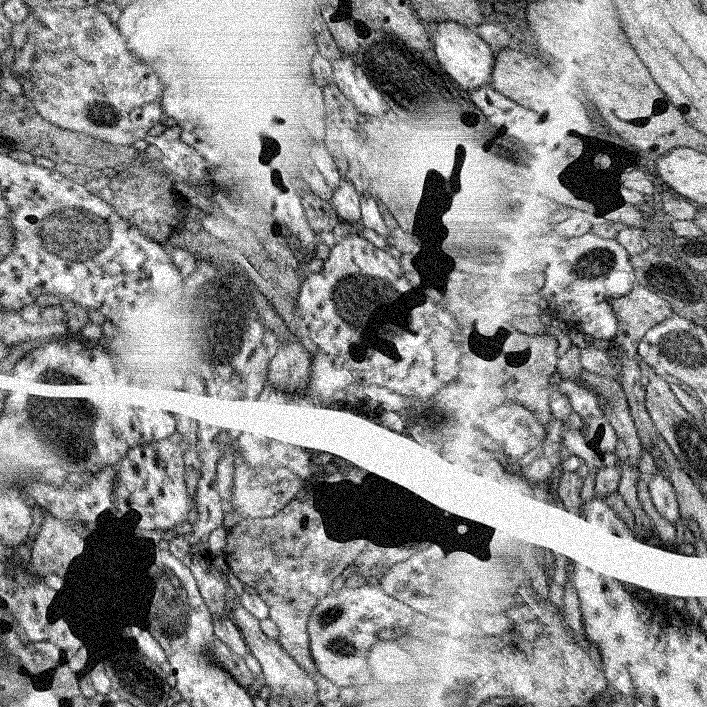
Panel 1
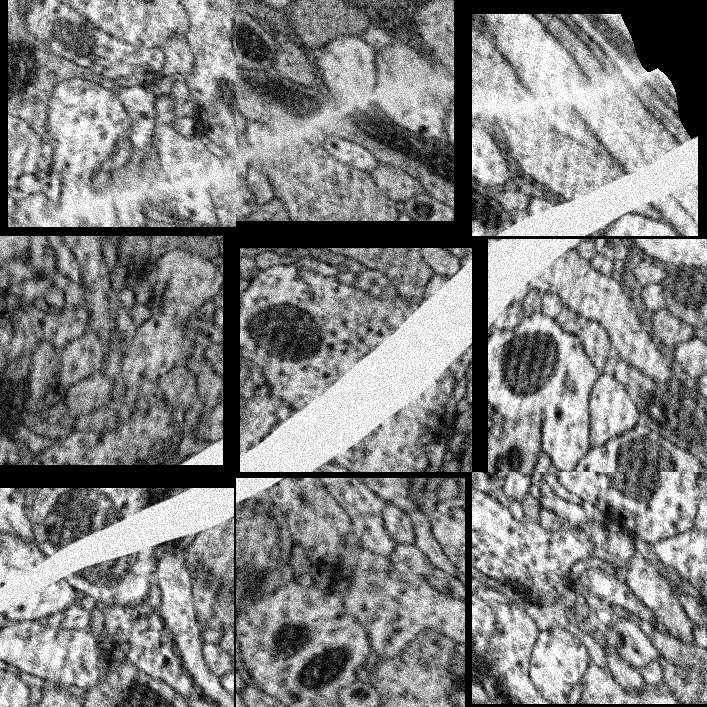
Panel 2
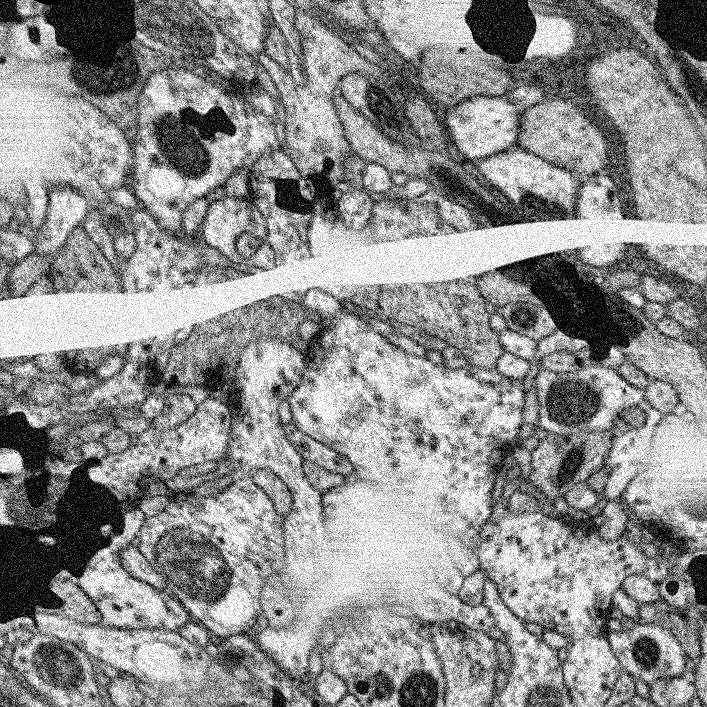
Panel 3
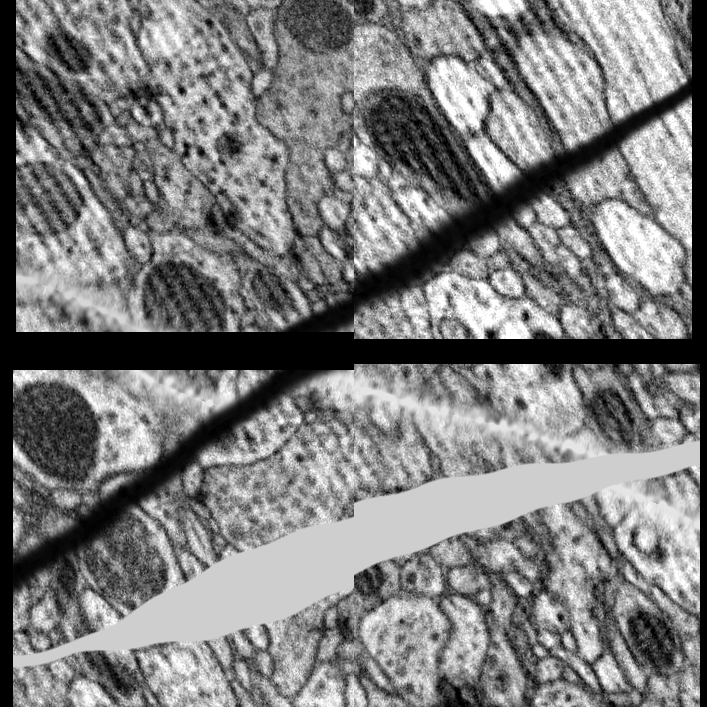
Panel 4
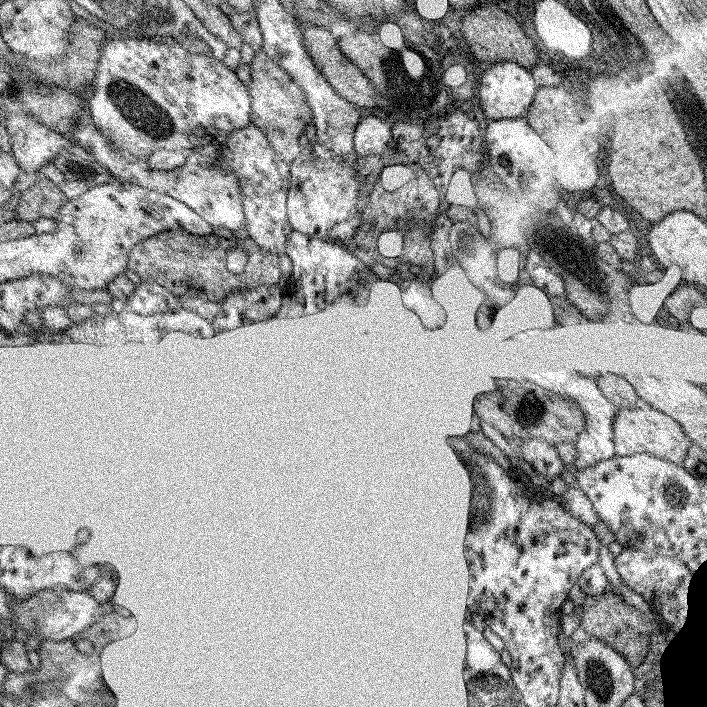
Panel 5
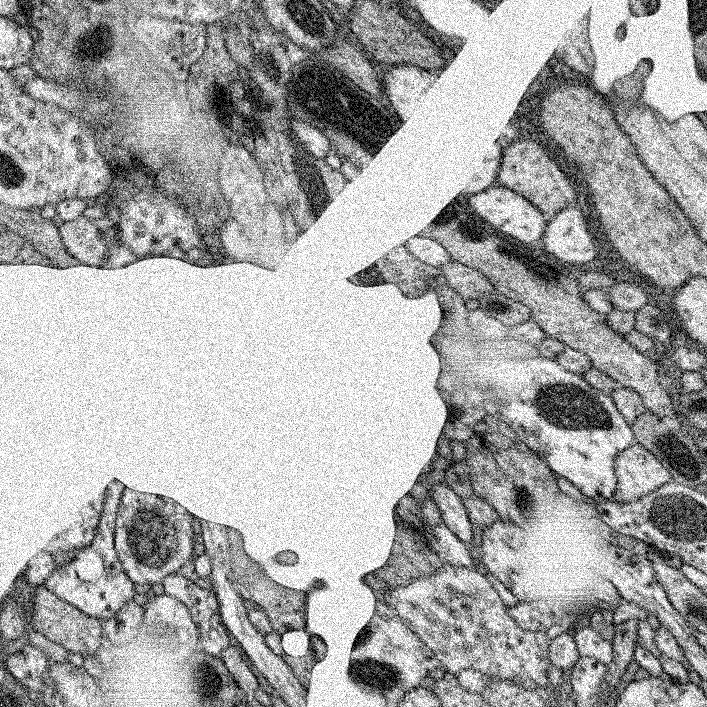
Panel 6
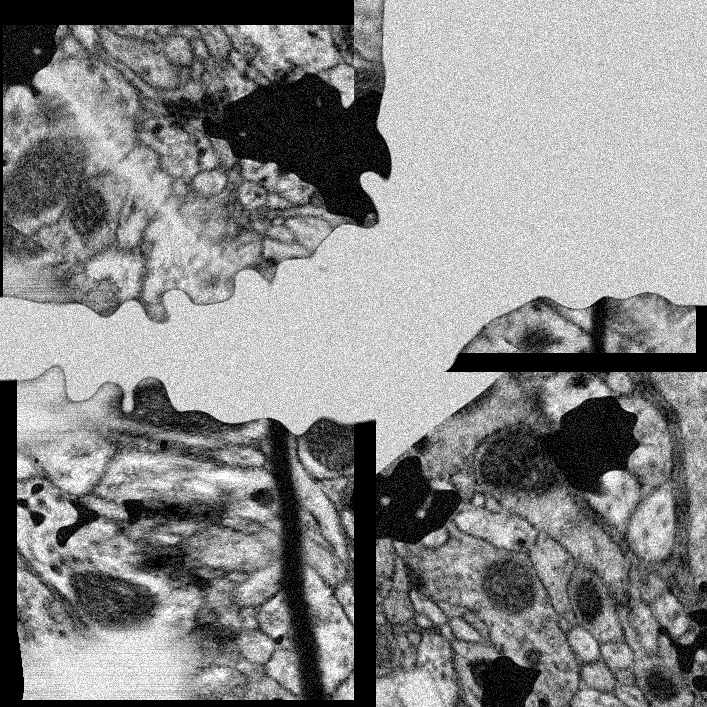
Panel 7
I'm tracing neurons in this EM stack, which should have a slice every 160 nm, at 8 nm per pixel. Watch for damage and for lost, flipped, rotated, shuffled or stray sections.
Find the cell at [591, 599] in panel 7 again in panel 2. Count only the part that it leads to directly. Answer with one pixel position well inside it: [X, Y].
[436, 215]

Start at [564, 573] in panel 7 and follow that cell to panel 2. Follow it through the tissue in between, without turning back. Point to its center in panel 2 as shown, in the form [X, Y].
[398, 185]

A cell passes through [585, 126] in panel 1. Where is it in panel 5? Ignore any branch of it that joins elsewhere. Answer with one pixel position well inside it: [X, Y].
[577, 172]

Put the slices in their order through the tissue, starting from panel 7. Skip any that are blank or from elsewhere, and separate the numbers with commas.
7, 4, 1, 6, 2, 3, 5

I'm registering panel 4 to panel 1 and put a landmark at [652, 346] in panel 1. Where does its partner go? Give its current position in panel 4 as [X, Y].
[629, 539]

